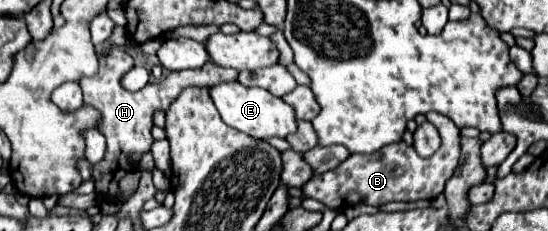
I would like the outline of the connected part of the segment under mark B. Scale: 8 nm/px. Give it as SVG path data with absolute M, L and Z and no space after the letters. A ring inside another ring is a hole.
M438 112L426 114L426 120L434 124L442 136L442 148L430 158L418 158L414 150L398 150L398 144L390 144L390 148L382 148L382 152L374 154L350 154L348 160L344 160L338 168L316 174L310 178L308 184L304 184L304 196L316 198L324 202L330 208L344 208L350 204L370 204L380 206L392 200L422 200L422 198L436 198L440 192L444 192L446 182L454 176L456 168L462 162L462 136L460 128L446 116Z

